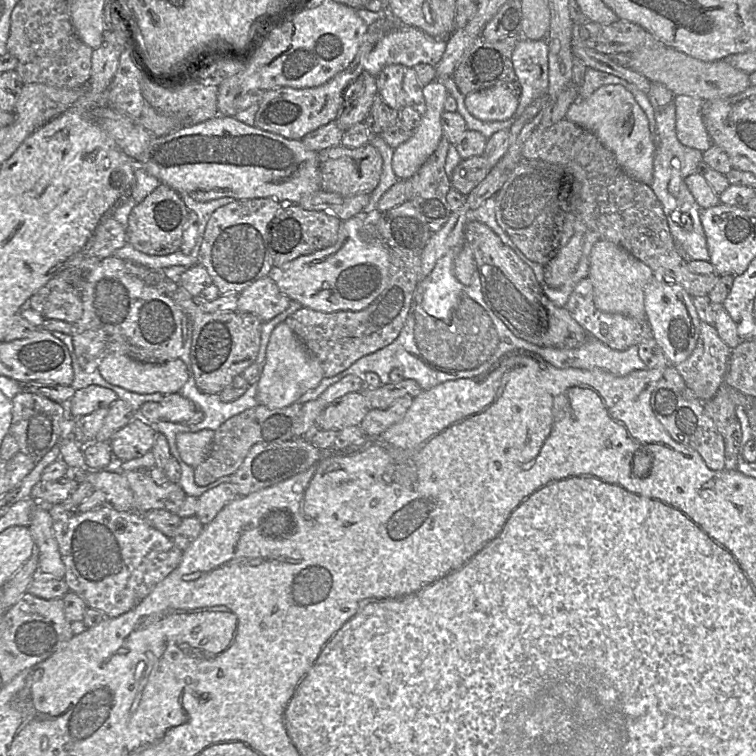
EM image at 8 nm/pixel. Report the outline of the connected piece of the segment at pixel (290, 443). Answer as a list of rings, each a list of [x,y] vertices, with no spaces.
[[[291,439],[279,443],[260,442],[249,449],[237,471],[231,475],[231,483],[236,487],[237,497],[246,496],[307,470],[320,458],[321,450],[310,441]]]

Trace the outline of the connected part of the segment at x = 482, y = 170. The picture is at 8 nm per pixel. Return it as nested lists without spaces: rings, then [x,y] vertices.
[[[483,156],[463,159],[450,178],[451,186],[462,195],[469,195],[490,173],[493,166]]]

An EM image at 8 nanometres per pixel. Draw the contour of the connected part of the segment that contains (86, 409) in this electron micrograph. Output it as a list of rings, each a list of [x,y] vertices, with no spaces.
[[[90,385],[75,391],[66,405],[66,410],[71,417],[83,417],[98,409],[109,408],[117,399],[114,391]]]

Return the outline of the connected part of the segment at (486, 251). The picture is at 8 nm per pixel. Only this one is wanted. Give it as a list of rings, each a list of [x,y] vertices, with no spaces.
[[[479,221],[466,223],[464,241],[470,246],[479,273],[485,304],[518,338],[540,347],[573,349],[588,339],[588,332],[570,312],[556,306],[541,289],[533,270]]]

